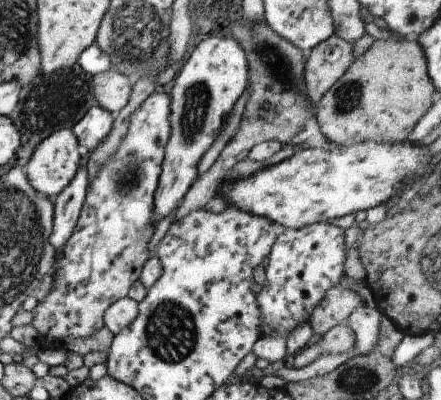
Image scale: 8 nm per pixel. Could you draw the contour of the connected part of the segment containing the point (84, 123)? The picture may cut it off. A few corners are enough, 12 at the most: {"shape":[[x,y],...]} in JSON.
{"shape":[[94,105],[72,128],[94,150],[110,134],[115,114]]}

